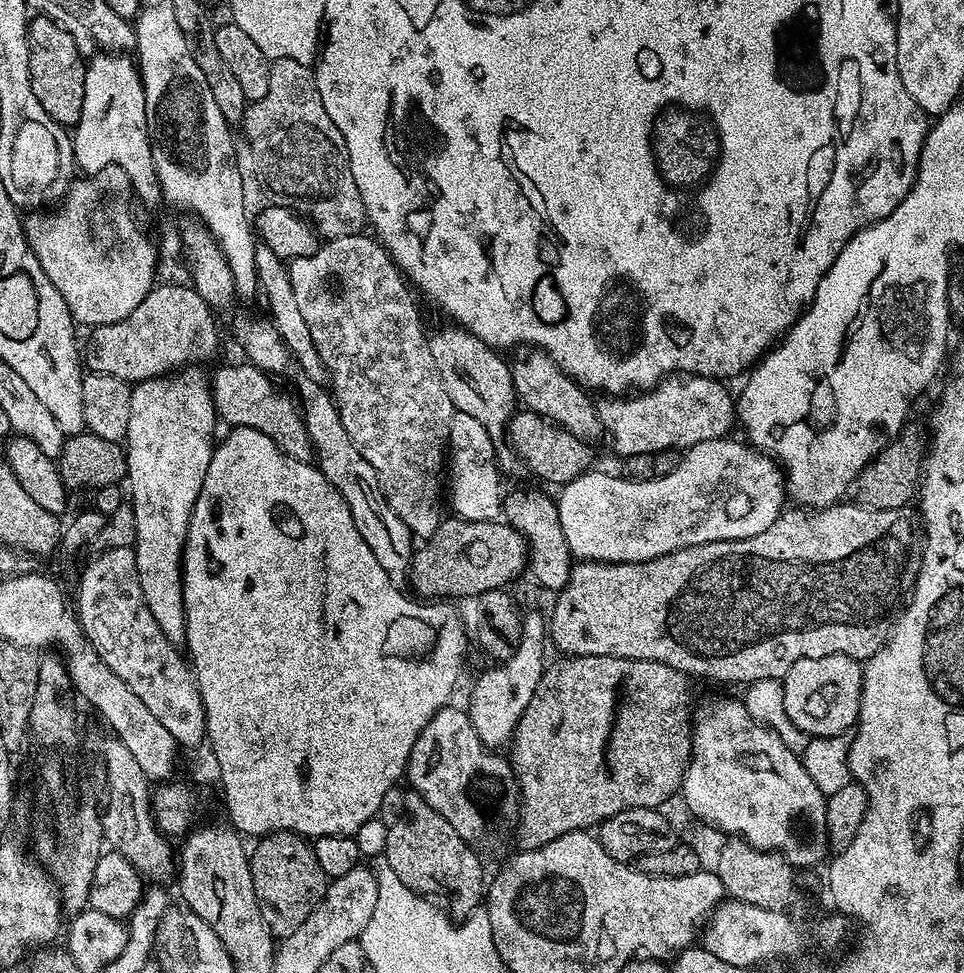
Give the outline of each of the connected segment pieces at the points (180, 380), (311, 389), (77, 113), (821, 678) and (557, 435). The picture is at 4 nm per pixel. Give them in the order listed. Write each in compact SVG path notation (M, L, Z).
M185 366L175 375L165 374L155 380L139 381L130 394L130 426L126 426L123 439L128 457L126 484L130 489L134 520L138 522L138 538L134 551L142 598L146 598L146 606L150 606L150 614L154 614L154 622L158 622L162 634L166 634L168 641L177 646L183 645L188 639L182 567L184 543L188 537L192 511L202 490L202 482L206 482L206 470L210 470L210 458L217 439L218 417L212 401L212 385L202 369L200 366Z
M308 376L298 377L296 388L300 391L298 400L302 405L304 425L312 440L314 460L320 473L330 482L330 486L334 486L334 490L338 490L338 494L342 494L346 506L350 506L354 526L358 526L362 542L370 546L374 558L378 558L378 563L382 565L382 570L386 570L393 584L403 585L408 579L408 567L412 565L412 531L406 526L406 522L402 522L402 518L394 514L394 510L390 510L378 486L378 474L374 474L374 466L370 466L370 462L366 462L366 458L358 454L354 442L350 442L350 434L346 434L346 426L342 426L342 418L338 414L331 391L327 387L319 388Z
M36 14L28 25L28 53L30 86L34 86L38 102L42 102L42 110L46 110L54 122L74 126L78 118L82 118L82 98L86 94L86 60L80 55L74 38L58 22Z
M830 654L826 658L801 658L784 675L785 710L790 722L808 738L847 733L860 717L864 669L861 661Z
M518 410L508 423L507 441L513 453L526 462L529 470L538 478L555 486L569 484L591 467L592 456L587 441L577 438L564 428L551 422L536 412Z

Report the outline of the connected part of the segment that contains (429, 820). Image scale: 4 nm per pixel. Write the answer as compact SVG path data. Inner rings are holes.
M408 794L404 800L404 813L388 824L382 856L393 866L405 864L409 868L406 872L408 884L417 890L423 889L425 884L429 893L437 892L453 917L470 915L481 907L485 899L486 876L484 880L484 868L476 857L479 856L477 849L458 838L458 830L454 830L454 826L450 826L450 822L446 822L446 818L442 818L442 814L438 814L438 810L430 807L420 796ZM419 868L424 868L424 880L420 877Z

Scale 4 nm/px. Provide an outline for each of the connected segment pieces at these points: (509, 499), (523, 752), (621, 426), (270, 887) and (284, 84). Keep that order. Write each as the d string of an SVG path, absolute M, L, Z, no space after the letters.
M520 488L503 497L502 516L513 528L523 532L528 541L528 568L533 578L552 594L564 588L572 573L574 557L570 546L566 546L566 534L562 534L556 500L536 488Z
M564 656L560 658L557 664L549 663L541 675L541 681L538 682L538 688L534 692L534 696L530 699L530 704L526 706L525 712L521 716L521 720L517 723L516 731L513 732L510 741L510 749L512 748L512 756L510 755L510 763L512 765L512 773L516 775L516 785L520 787L520 814L516 818L516 826L514 829L514 840L520 843L521 849L541 848L546 846L546 842L554 842L554 838L562 838L562 834L570 834L571 832L582 832L585 830L595 829L603 820L610 818L614 814L618 814L622 810L630 810L631 808L654 808L659 809L660 804L664 804L672 795L681 791L684 782L684 771L688 768L688 759L692 757L692 733L694 731L694 704L688 701L688 695L692 692L693 681L685 672L674 670L670 666L666 666L662 662L654 662L653 660L631 660L630 658L618 658L617 656Z
M672 374L647 390L600 400L600 423L620 458L671 448L687 450L703 440L727 437L732 423L737 423L736 400L724 384L711 376Z
M269 832L255 841L256 849L250 852L254 894L262 910L262 918L273 937L283 938L294 934L306 918L320 905L330 883L314 858L311 843L294 832Z
M282 56L273 59L270 63L270 86L266 89L266 94L263 98L253 100L247 105L247 107L245 107L244 119L242 121L242 129L243 128L244 136L248 139L248 148L252 151L252 160L256 163L256 172L260 175L261 182L264 183L274 195L276 195L273 197L275 197L277 201L291 206L295 211L303 214L307 219L311 220L313 228L320 233L325 241L346 238L347 236L358 236L365 231L368 215L364 209L362 194L358 194L358 182L354 182L354 174L350 174L348 143L346 143L342 138L338 126L334 126L330 114L326 114L326 106L322 106L322 94L318 94L316 73L311 67L309 67L309 65L303 64L302 62L294 62L292 56Z

